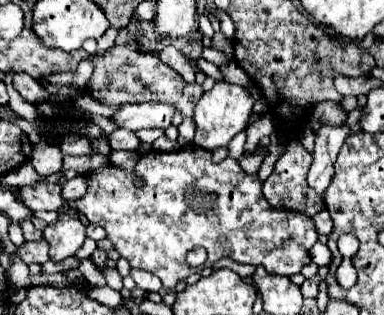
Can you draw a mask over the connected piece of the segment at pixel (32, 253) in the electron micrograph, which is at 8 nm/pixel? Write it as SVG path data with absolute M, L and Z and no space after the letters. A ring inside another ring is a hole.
M43 238L37 240L37 242L25 242L25 244L17 250L17 254L19 254L27 264L31 264L31 262L43 264L43 262L49 260L49 244L47 244Z

